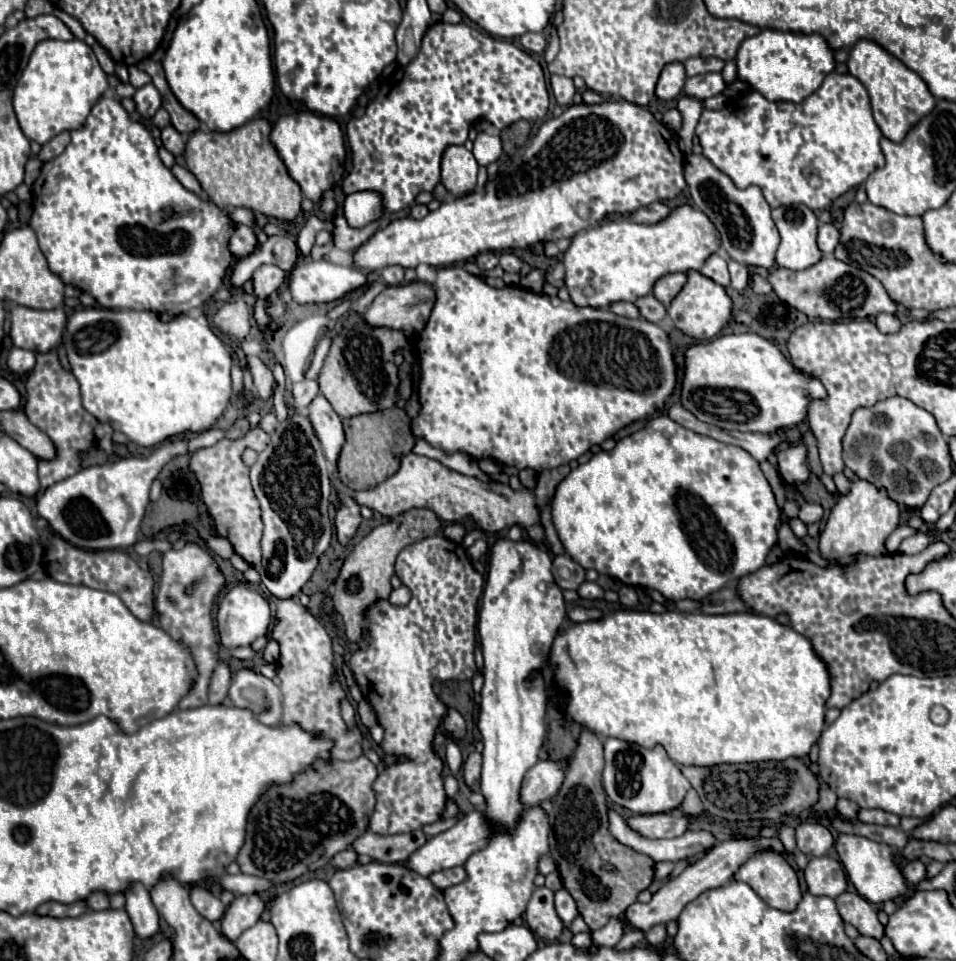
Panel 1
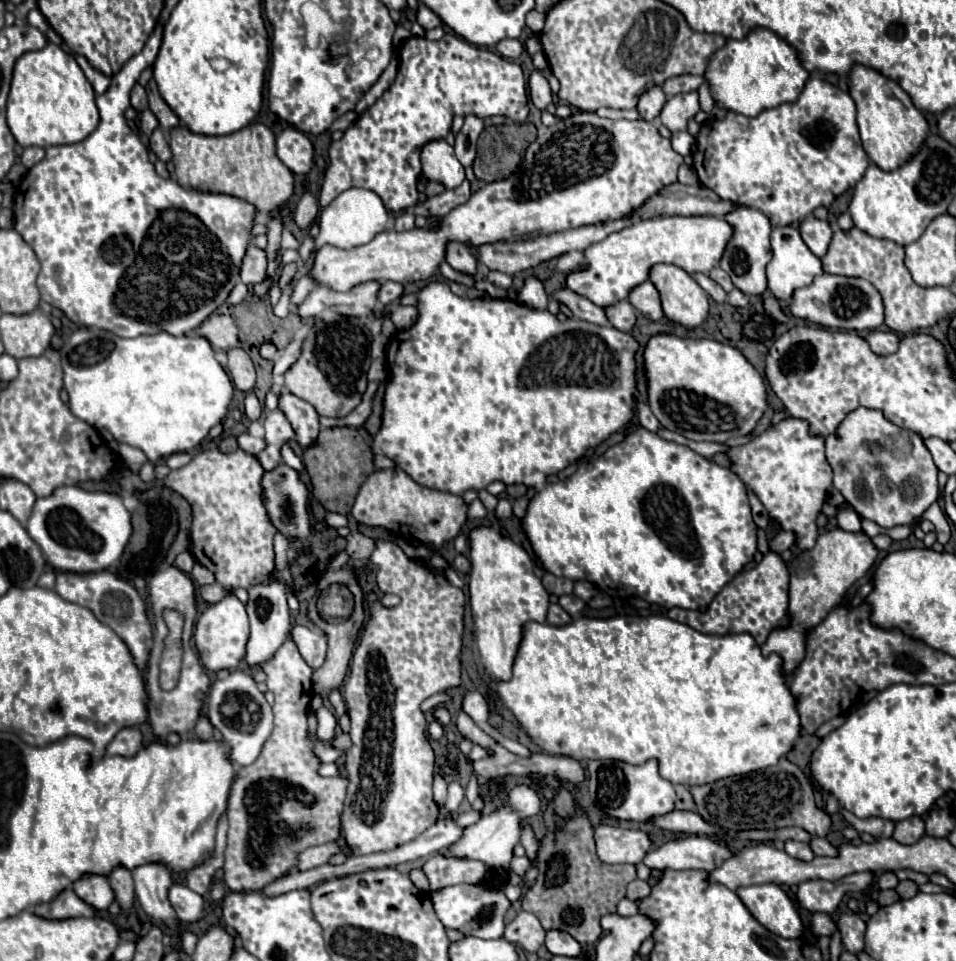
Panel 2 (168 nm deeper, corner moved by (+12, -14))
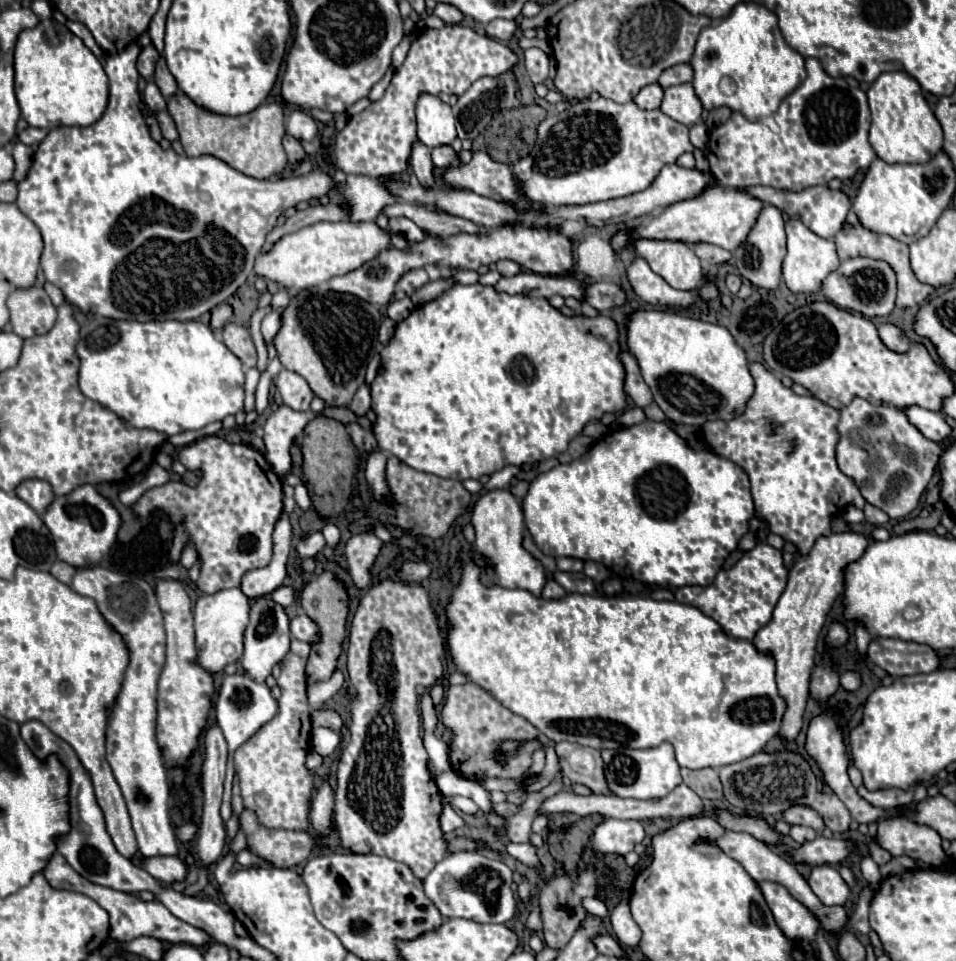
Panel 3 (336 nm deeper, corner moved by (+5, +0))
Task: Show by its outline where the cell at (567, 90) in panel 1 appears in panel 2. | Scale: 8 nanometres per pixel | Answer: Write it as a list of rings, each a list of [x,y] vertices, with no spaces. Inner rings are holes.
[[[536,70],[530,74],[530,98],[532,98],[534,106],[540,108],[540,110],[546,110],[552,104],[552,98],[554,98],[548,80]]]

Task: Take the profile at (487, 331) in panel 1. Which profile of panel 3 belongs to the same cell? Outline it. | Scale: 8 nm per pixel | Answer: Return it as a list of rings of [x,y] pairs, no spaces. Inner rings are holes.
[[[455,284],[441,298],[427,302],[423,306],[417,306],[405,320],[401,320],[395,326],[393,338],[381,348],[381,372],[371,382],[371,408],[377,416],[373,434],[377,438],[379,450],[397,456],[407,466],[437,474],[441,478],[451,480],[467,480],[475,478],[479,480],[483,474],[493,474],[509,464],[521,466],[521,464],[533,464],[541,462],[545,458],[557,458],[561,452],[567,450],[567,444],[571,442],[571,436],[581,434],[583,426],[589,420],[599,420],[605,412],[621,412],[625,408],[625,370],[621,370],[621,362],[617,362],[617,324],[609,316],[597,316],[597,318],[585,318],[585,316],[563,316],[559,310],[555,310],[545,298],[529,298],[525,294],[509,296],[505,292],[497,292],[491,286],[483,284]]]

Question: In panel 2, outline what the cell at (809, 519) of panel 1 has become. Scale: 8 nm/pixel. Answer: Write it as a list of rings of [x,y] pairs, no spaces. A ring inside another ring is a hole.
[[[780,532],[780,534],[770,542],[770,548],[776,550],[776,552],[784,552],[784,550],[790,548],[796,540],[798,540],[798,538],[796,538],[794,532]]]

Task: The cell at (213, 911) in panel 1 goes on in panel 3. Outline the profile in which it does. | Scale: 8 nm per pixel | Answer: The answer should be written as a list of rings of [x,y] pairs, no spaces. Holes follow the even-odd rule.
[[[141,856],[139,866],[165,884],[181,882],[187,876],[187,868],[177,856],[151,856],[151,858]]]

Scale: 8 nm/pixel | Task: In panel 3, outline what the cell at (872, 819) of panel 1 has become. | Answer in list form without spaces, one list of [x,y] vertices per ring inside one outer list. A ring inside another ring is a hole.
[[[863,784],[857,786],[859,796],[864,798],[867,802],[881,806],[881,808],[895,808],[895,806],[905,806],[913,802],[913,792],[915,788],[879,788],[879,790],[867,790]]]

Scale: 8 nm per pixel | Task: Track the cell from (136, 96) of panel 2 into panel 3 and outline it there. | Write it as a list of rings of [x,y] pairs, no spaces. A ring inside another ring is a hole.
[[[153,44],[141,48],[141,54],[139,54],[139,58],[137,58],[137,70],[139,70],[139,74],[141,74],[145,80],[153,78],[153,68],[155,68],[157,58],[159,58],[159,52],[155,50]]]

